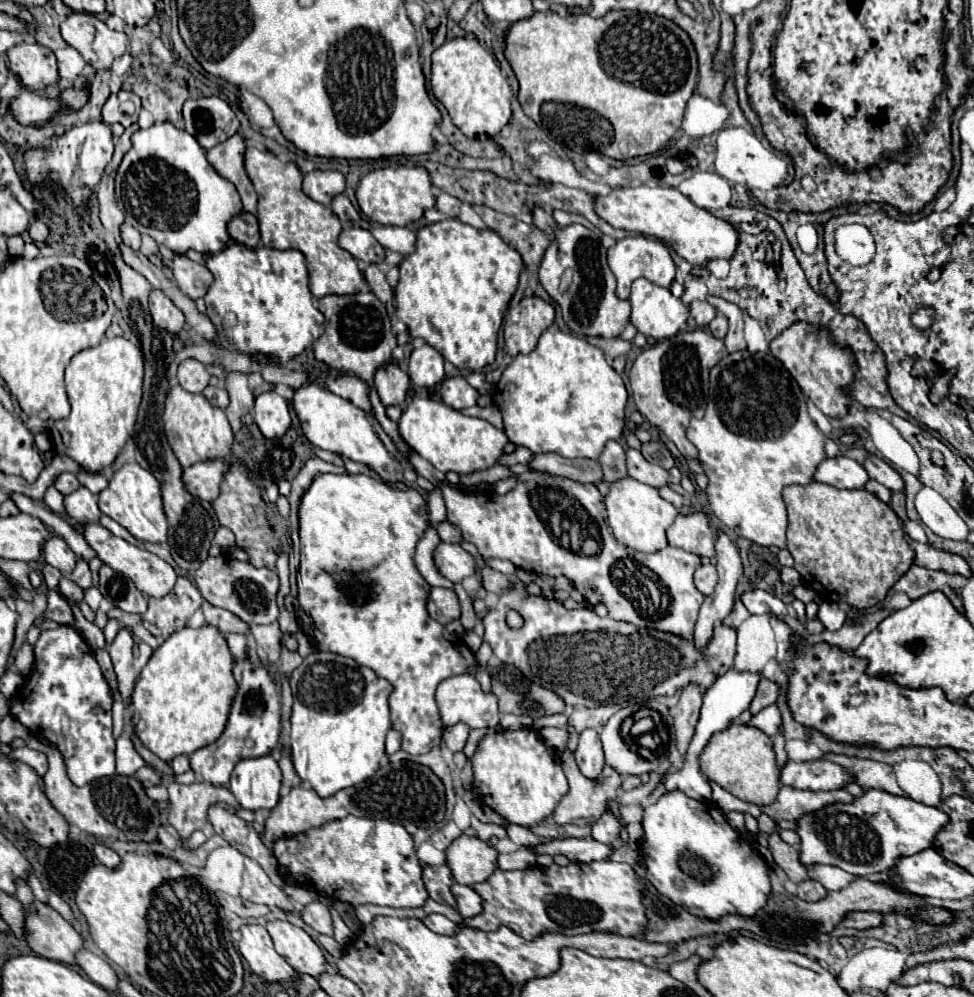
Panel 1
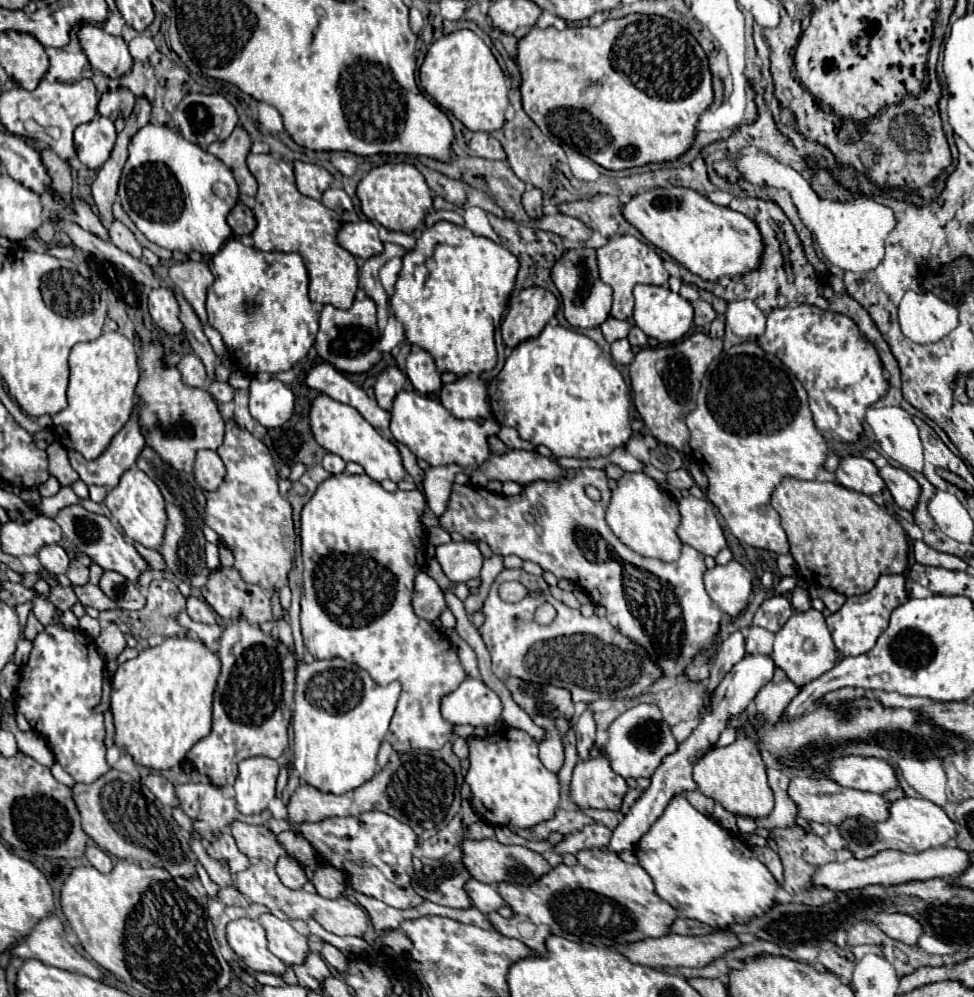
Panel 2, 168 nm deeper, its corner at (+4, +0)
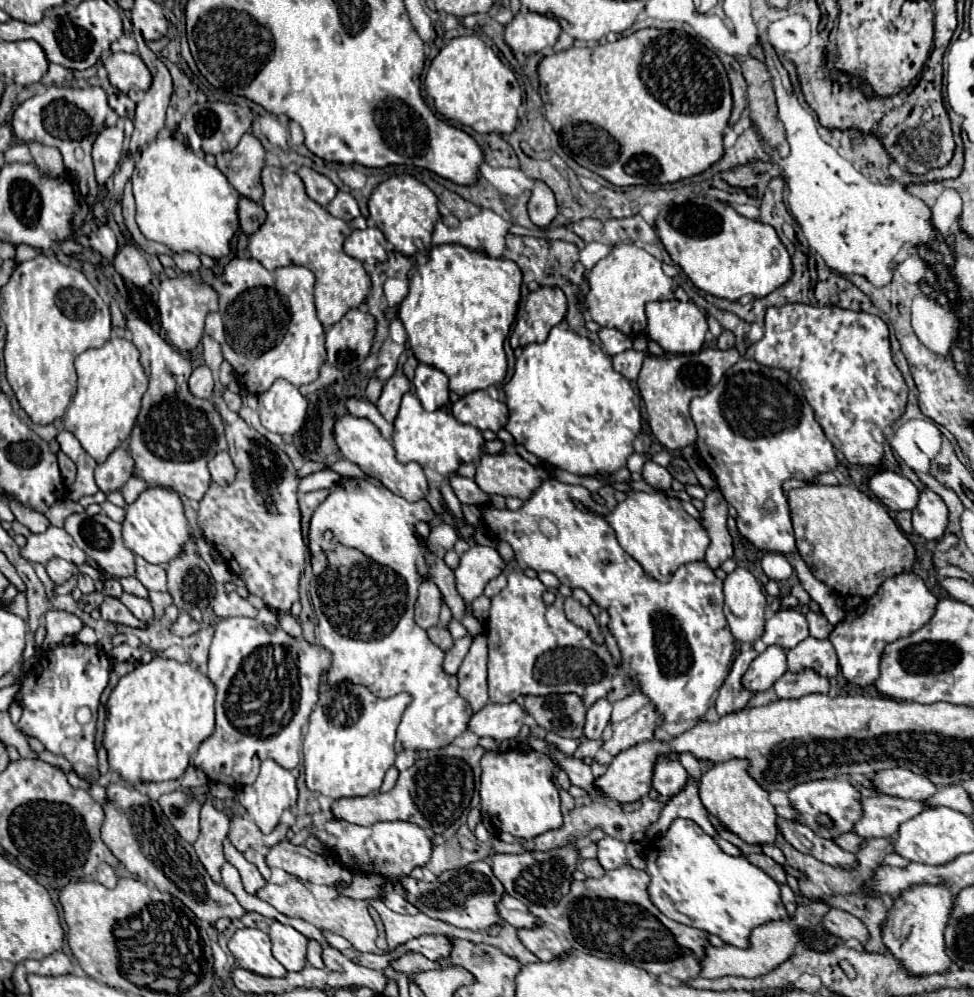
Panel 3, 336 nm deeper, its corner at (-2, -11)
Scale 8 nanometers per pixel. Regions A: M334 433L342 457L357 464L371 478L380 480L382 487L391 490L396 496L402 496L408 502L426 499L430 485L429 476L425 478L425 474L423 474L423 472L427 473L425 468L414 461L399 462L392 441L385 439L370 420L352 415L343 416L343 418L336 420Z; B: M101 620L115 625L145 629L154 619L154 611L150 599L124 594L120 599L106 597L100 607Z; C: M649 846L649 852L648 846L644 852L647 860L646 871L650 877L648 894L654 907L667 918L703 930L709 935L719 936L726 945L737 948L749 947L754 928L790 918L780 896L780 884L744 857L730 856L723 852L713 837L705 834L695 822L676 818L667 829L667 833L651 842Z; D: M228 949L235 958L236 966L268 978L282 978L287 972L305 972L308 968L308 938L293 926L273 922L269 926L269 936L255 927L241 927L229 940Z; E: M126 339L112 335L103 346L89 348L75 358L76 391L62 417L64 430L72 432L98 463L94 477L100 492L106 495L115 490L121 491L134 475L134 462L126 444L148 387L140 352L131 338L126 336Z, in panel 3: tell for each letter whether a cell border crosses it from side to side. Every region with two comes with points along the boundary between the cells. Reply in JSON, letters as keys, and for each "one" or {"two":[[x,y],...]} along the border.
{"A":"one","B":{"two":[[120,599],[136,617],[148,622]]},"C":"one","D":{"two":[[269,936],[272,955],[288,970]]},"E":{"two":[[125,445],[117,447],[98,464]]}}

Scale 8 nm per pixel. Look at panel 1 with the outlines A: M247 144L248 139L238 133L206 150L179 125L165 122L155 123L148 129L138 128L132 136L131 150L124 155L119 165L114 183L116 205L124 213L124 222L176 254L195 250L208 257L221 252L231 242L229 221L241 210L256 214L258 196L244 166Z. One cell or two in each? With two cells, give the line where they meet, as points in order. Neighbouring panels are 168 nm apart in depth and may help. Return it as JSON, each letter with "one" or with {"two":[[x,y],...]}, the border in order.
{"A":{"two":[[207,150],[205,154],[206,160],[235,187],[242,209]]}}

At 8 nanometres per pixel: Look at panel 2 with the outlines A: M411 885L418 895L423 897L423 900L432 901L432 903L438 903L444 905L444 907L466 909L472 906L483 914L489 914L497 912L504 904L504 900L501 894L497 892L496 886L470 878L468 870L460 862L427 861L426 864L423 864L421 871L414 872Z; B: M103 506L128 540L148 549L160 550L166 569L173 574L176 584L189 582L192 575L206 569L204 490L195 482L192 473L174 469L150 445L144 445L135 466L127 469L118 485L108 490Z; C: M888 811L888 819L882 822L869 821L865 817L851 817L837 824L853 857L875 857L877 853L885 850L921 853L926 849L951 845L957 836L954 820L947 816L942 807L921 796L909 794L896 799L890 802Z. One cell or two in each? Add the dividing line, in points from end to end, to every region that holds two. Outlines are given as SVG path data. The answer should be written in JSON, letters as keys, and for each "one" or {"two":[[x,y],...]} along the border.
{"A":{"two":[[469,877],[464,883],[463,889],[472,905]]},"B":{"two":[[133,466],[140,468],[151,479],[160,491],[164,501],[166,523],[159,548]]},"C":"one"}

